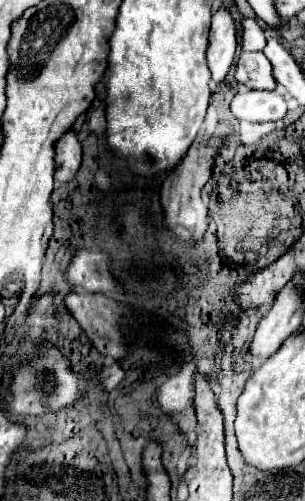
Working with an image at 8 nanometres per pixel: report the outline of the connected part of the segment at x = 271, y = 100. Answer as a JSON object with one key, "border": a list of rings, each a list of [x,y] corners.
{"border":[[[249,90],[233,98],[233,114],[249,122],[277,122],[287,114],[287,102],[277,90]]]}

